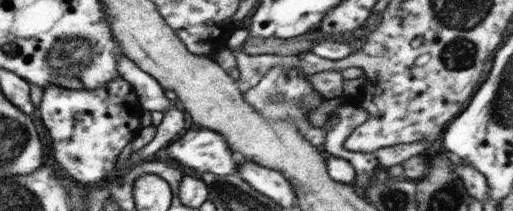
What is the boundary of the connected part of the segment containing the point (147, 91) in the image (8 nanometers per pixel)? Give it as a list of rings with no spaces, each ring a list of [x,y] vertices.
[[[120,55],[117,58],[117,69],[119,75],[133,86],[145,110],[164,112],[169,109],[170,105],[175,104],[174,101],[168,99],[164,94],[164,88],[160,86],[160,83],[148,73],[145,73],[126,55]]]

